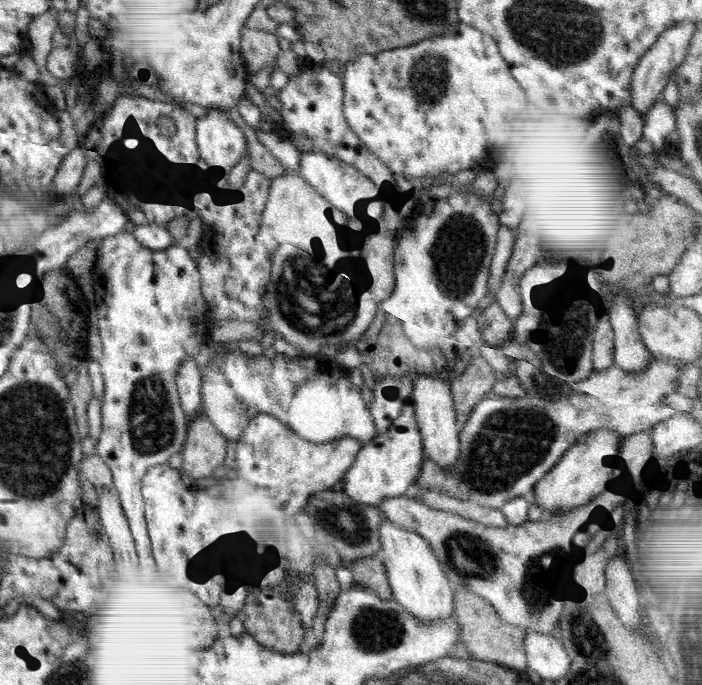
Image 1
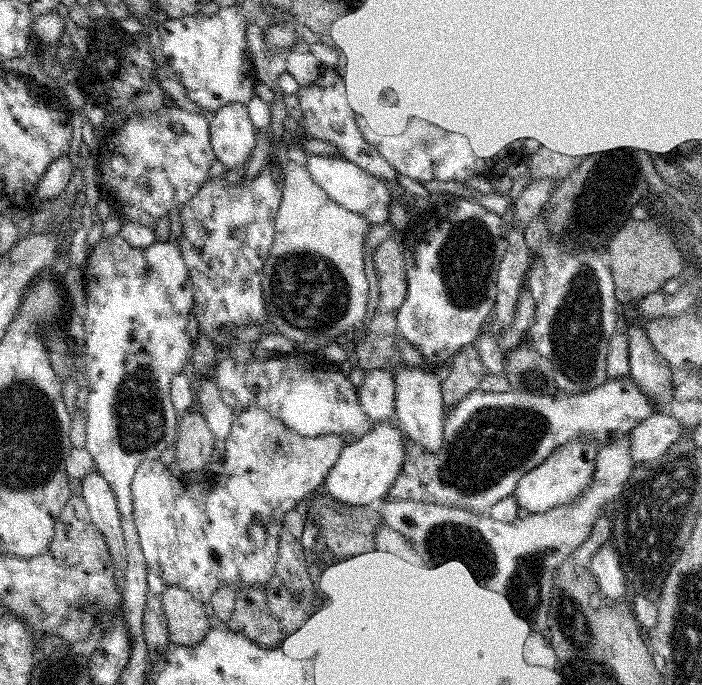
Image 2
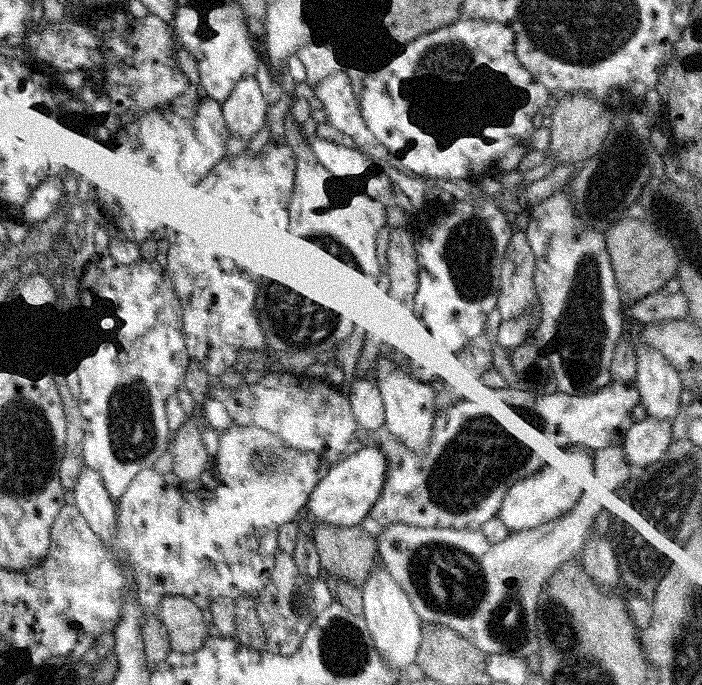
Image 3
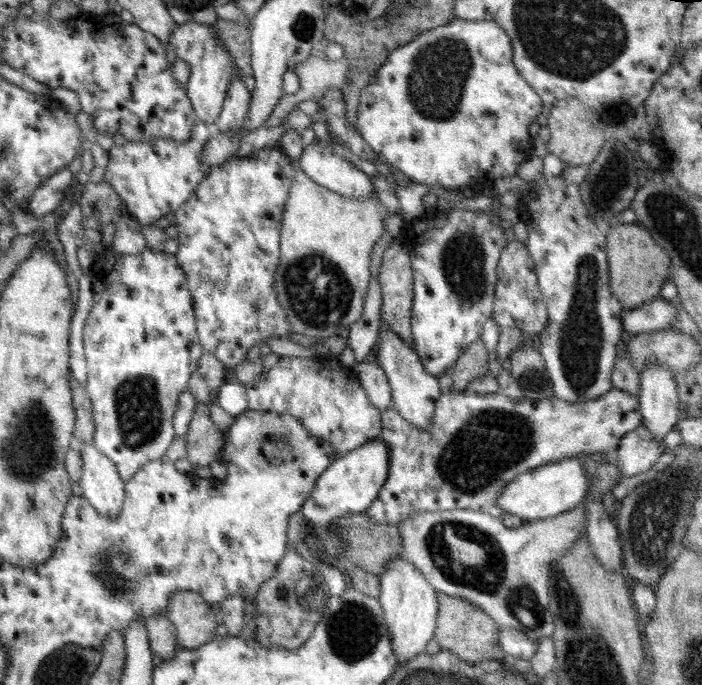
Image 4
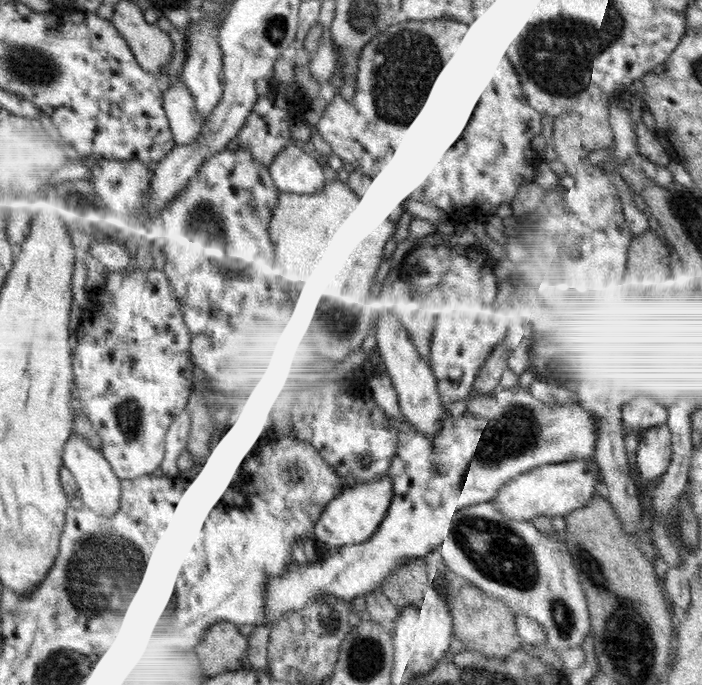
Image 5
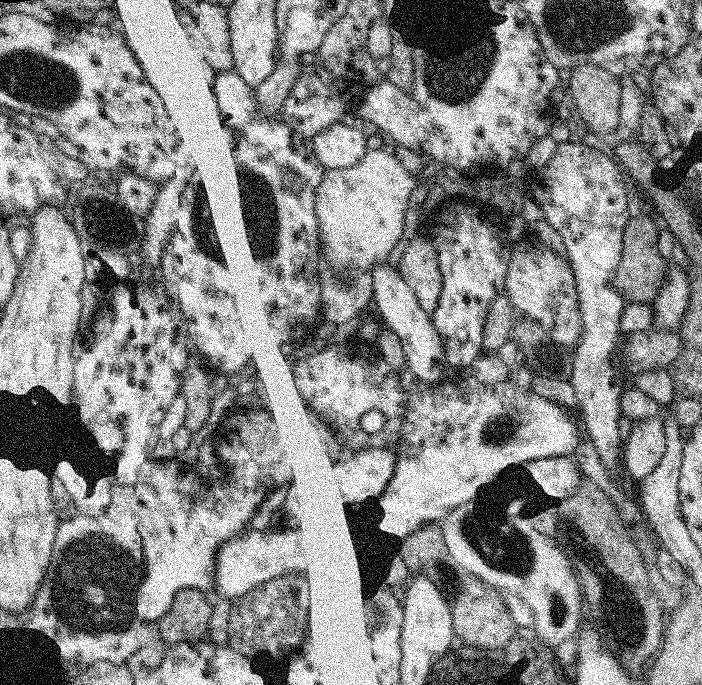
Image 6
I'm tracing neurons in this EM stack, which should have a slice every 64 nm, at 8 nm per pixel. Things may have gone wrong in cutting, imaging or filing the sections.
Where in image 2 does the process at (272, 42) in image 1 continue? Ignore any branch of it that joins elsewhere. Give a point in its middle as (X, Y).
(314, 285)

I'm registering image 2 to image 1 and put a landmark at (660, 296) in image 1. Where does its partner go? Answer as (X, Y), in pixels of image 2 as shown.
(671, 300)

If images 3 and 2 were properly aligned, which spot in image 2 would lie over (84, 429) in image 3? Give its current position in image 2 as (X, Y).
(90, 420)

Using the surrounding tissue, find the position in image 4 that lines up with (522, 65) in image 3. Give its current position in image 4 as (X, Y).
(517, 72)

